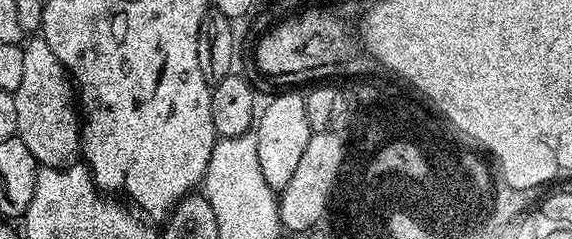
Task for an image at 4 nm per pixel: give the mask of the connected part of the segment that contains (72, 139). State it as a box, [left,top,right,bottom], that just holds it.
[16,35,80,167]

